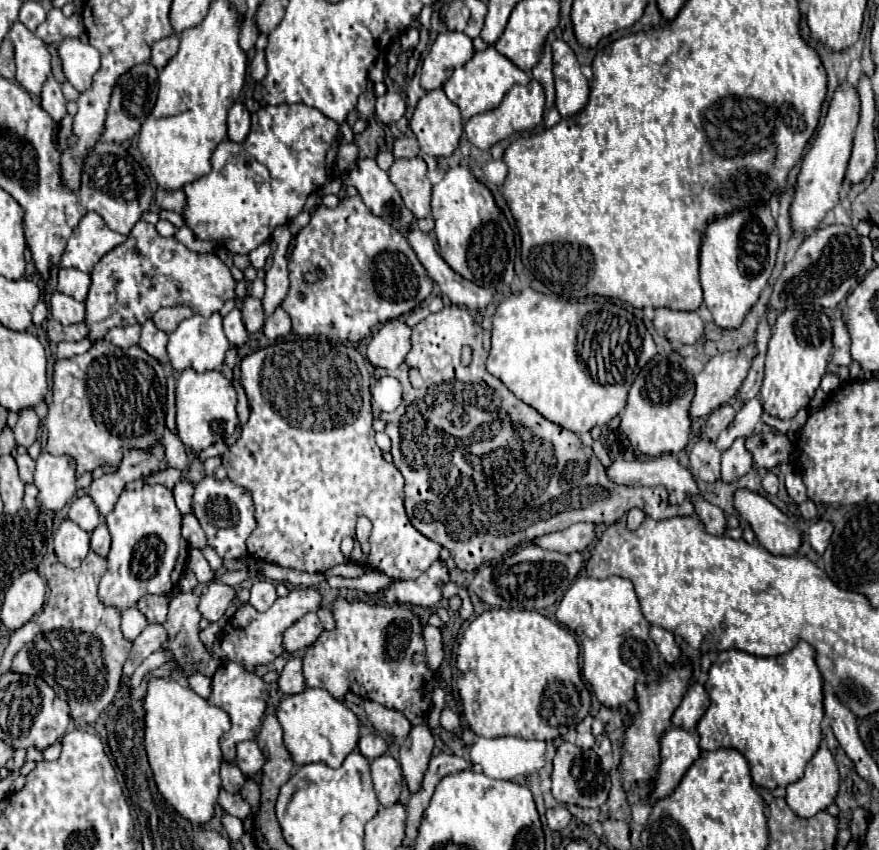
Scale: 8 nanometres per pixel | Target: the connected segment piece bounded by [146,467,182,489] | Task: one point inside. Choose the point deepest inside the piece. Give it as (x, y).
(170, 477)

